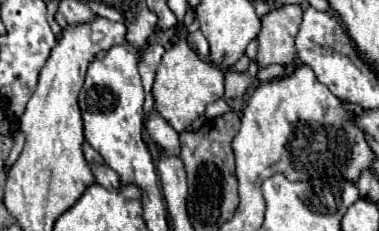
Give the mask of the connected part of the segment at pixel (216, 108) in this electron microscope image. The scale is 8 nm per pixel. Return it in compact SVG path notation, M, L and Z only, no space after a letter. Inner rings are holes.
M221 99L221 101L215 101L215 103L211 103L211 105L207 107L205 117L207 117L207 119L215 119L215 117L227 113L227 111L229 111L229 105L227 105L225 99Z

